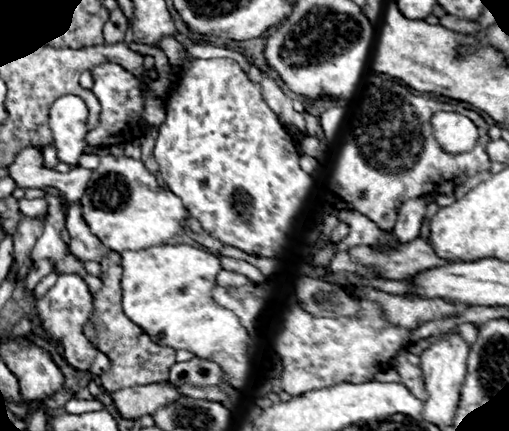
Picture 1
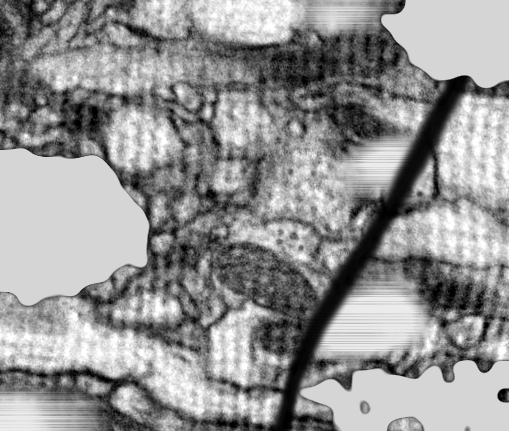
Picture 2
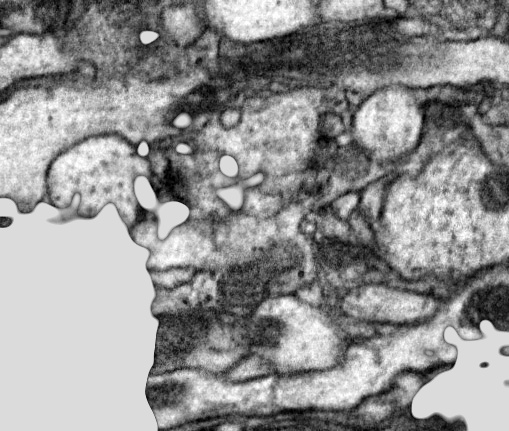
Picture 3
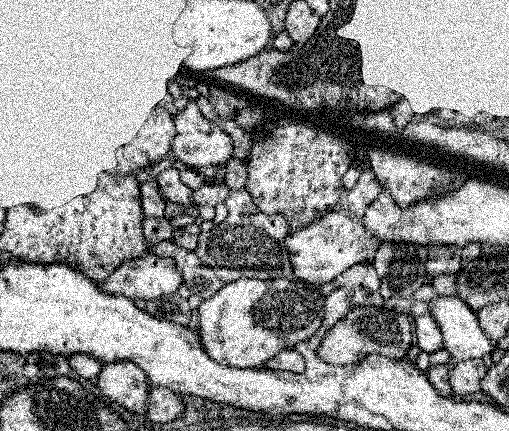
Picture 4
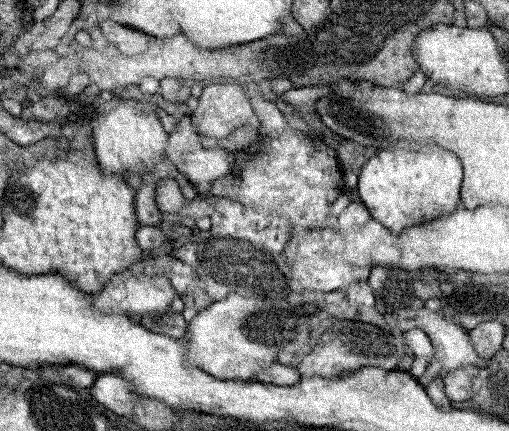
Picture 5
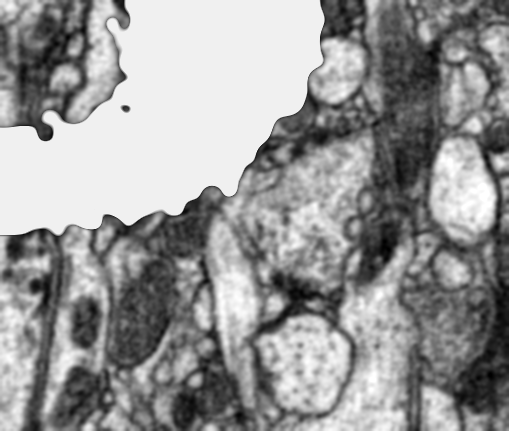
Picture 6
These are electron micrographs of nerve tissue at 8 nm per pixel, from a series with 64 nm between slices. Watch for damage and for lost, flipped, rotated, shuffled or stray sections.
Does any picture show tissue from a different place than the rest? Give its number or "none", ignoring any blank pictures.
1

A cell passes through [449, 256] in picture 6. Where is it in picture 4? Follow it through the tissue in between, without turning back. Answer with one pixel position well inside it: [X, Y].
[301, 23]

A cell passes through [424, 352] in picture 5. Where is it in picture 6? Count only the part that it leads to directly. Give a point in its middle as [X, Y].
[162, 372]

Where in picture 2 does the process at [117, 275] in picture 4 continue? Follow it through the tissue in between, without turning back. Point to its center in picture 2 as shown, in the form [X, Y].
[135, 307]

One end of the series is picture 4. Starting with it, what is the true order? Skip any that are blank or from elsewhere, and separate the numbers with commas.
4, 5, 2, 3, 6

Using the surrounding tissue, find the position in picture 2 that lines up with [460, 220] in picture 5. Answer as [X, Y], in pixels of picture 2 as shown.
[442, 212]

